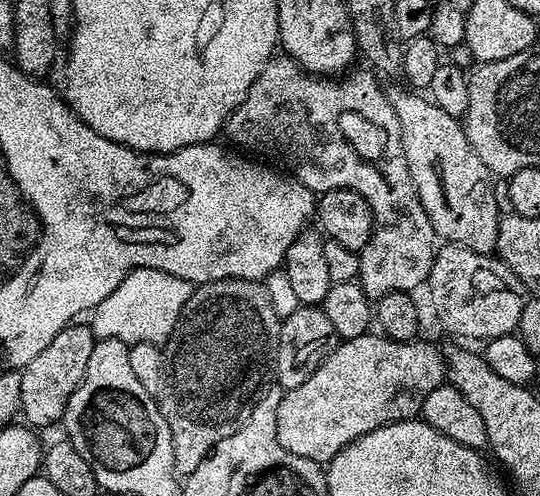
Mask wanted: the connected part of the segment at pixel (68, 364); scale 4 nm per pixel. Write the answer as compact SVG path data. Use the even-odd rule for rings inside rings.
M76 321L70 323L29 365L25 365L19 371L21 377L21 405L19 406L22 418L26 426L32 429L39 427L51 427L62 420L63 414L67 412L69 397L81 385L85 377L85 369L89 369L89 357L96 345L95 334L86 322Z

